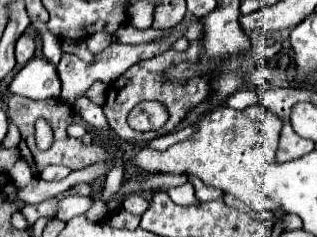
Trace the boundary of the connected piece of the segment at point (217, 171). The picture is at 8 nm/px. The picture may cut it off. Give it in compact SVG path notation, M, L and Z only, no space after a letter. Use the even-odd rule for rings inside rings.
M260 102L244 110L220 106L196 124L196 132L188 140L174 144L166 152L156 152L144 146L130 158L130 164L156 174L194 174L202 178L206 186L234 194L255 212L286 213L278 203L268 200L266 192L262 192L258 184L260 176L272 164L280 163L276 160L276 151L282 126L284 120L274 112L268 112L268 108L260 108Z

